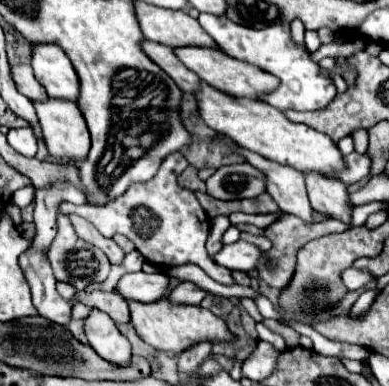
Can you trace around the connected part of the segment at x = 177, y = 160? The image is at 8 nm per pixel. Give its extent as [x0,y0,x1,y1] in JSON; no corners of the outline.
[58,151,234,285]

